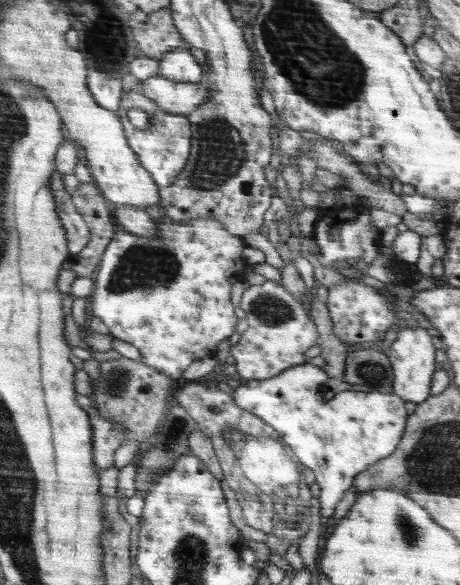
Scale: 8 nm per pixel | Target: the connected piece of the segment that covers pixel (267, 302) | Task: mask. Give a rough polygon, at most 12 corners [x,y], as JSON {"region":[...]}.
{"region":[[276,281],[250,285],[230,355],[247,381],[304,364],[318,330]]}

